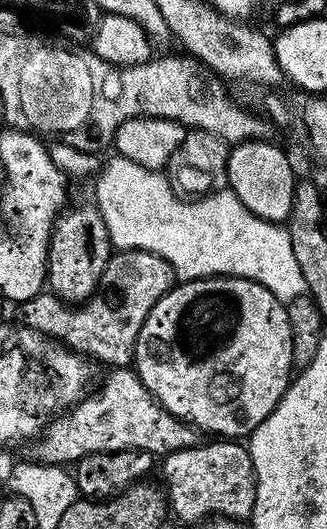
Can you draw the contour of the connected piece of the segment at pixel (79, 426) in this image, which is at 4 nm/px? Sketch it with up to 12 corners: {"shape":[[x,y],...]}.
{"shape":[[116,367],[39,434],[45,465],[189,449],[198,433]]}

